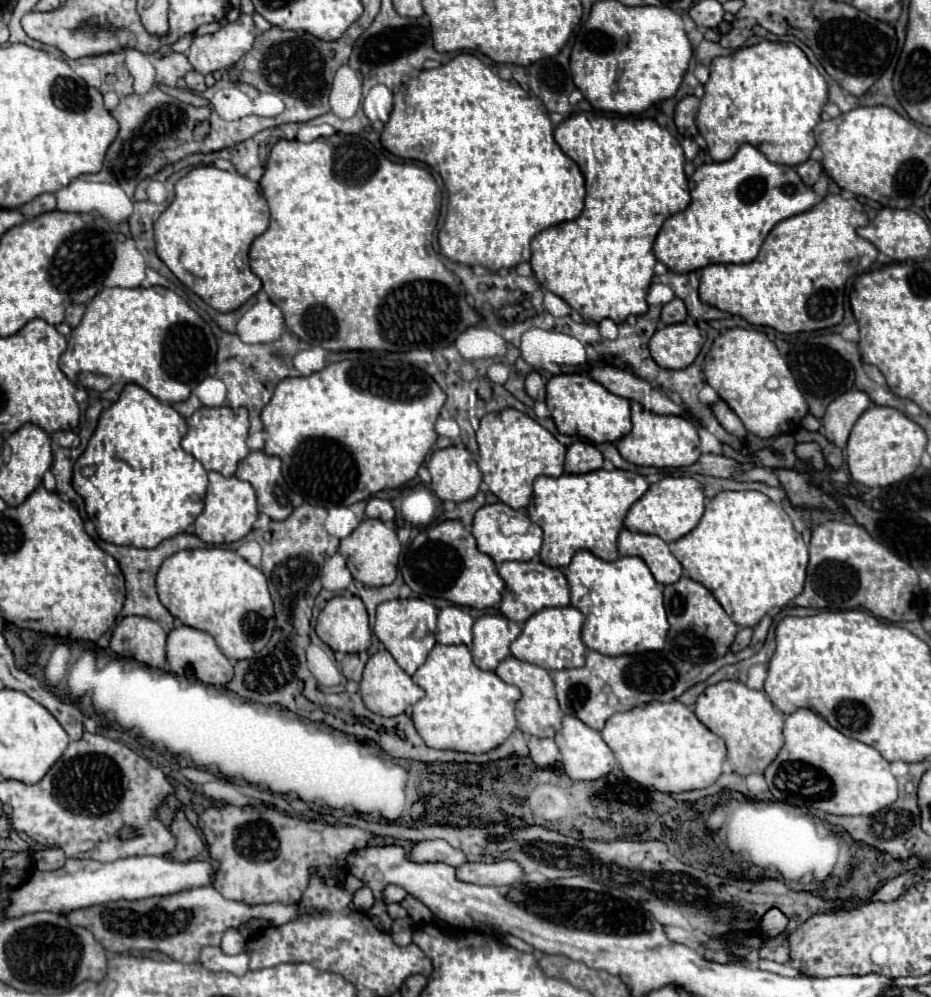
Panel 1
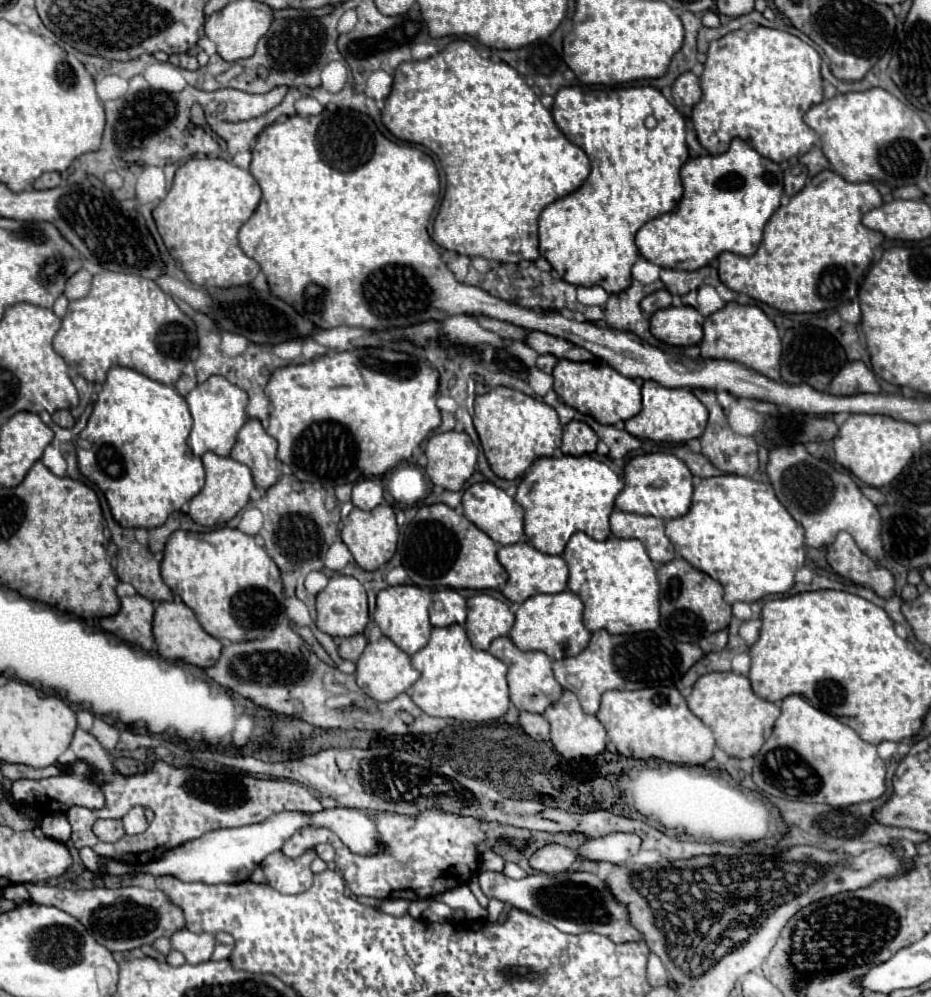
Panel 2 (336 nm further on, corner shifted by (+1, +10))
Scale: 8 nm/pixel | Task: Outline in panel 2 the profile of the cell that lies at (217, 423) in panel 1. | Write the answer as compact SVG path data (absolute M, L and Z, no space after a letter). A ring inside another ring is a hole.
M209 376L203 384L197 384L187 396L185 396L191 416L193 416L193 430L187 438L189 448L197 454L203 456L207 450L215 452L219 456L227 456L235 444L237 432L247 420L245 406L247 406L247 392L241 390L239 386L231 384L223 376Z

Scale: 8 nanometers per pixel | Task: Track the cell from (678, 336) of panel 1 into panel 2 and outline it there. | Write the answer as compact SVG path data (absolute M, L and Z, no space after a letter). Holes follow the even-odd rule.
M669 306L651 316L651 334L673 346L699 344L703 338L703 320L693 306Z

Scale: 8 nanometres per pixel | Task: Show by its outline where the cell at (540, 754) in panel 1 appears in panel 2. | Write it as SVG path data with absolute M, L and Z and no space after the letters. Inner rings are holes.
M519 712L519 724L533 740L549 740L549 722L541 714Z

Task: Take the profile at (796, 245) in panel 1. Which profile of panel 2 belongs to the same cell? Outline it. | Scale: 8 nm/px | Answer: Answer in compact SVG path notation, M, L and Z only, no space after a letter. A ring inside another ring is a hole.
M821 170L809 182L811 184L795 194L787 206L781 206L769 218L765 238L753 256L739 256L733 252L723 252L719 256L719 278L727 288L743 292L757 302L775 306L781 312L821 312L855 298L861 278L861 270L855 264L871 264L873 250L883 242L883 234L865 228L861 224L861 216L867 210L881 206L883 198L871 182L853 184L833 170Z

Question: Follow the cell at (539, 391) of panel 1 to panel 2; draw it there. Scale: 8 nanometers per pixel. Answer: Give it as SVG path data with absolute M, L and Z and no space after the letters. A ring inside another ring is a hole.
M543 354L543 356L537 358L537 368L543 370L545 374L551 374L553 368L555 368L555 364L557 364L557 358L553 354Z

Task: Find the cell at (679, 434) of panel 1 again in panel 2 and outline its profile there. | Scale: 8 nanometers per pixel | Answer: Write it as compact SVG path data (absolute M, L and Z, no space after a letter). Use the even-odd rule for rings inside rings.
M647 380L643 384L643 410L625 422L625 430L637 438L655 442L687 442L699 438L707 426L707 408L689 388L663 388Z

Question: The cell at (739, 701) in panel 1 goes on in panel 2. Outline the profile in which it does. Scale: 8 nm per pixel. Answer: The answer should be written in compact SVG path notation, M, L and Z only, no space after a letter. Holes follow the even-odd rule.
M733 672L703 674L687 696L687 706L701 722L711 728L715 744L735 758L755 756L763 742L771 736L773 724L779 718L779 706L755 696L749 678Z

